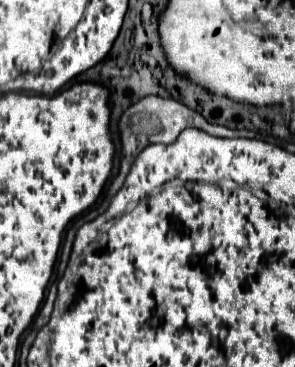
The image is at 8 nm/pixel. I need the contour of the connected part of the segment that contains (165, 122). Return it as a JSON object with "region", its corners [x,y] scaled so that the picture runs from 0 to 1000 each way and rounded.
{"region":[[[495,262],[495,267],[481,267],[475,278],[461,278],[454,289],[441,289],[441,294],[420,305],[420,316],[407,322],[407,376],[414,376],[414,436],[407,436],[407,469],[400,469],[393,485],[380,485],[380,496],[363,507],[366,515],[359,518],[356,512],[356,526],[349,520],[346,537],[336,545],[336,559],[329,553],[329,564],[322,556],[315,564],[302,567],[281,586],[275,583],[258,591],[231,616],[220,632],[220,657],[207,676],[203,719],[190,725],[193,763],[214,752],[217,736],[227,728],[264,624],[285,608],[312,602],[363,572],[373,542],[386,540],[393,523],[414,512],[414,501],[420,501],[420,490],[427,490],[427,480],[434,480],[434,469],[441,469],[441,458],[447,458],[461,425],[468,425],[468,420],[475,420],[502,392],[583,392],[583,387],[610,371],[610,360],[617,360],[624,349],[644,349],[644,343],[678,349],[678,354],[692,354],[692,360],[705,360],[705,365],[719,365],[719,371],[746,371],[746,376],[861,376],[861,371],[868,371],[861,360],[841,360],[841,354],[780,354],[780,349],[746,343],[746,338],[712,338],[712,332],[705,332],[678,305],[664,305],[664,300],[651,300],[651,294],[624,289],[617,278],[583,272],[583,267]]]}

